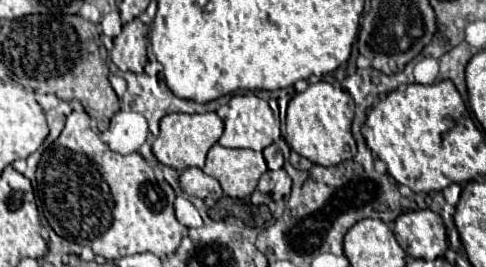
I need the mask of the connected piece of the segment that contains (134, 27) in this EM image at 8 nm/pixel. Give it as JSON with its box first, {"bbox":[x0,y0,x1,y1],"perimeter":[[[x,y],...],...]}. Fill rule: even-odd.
{"bbox":[110,19,148,73],"perimeter":[[[134,19],[122,27],[122,33],[114,39],[114,49],[110,53],[112,63],[120,71],[142,73],[148,63],[148,27]]]}

